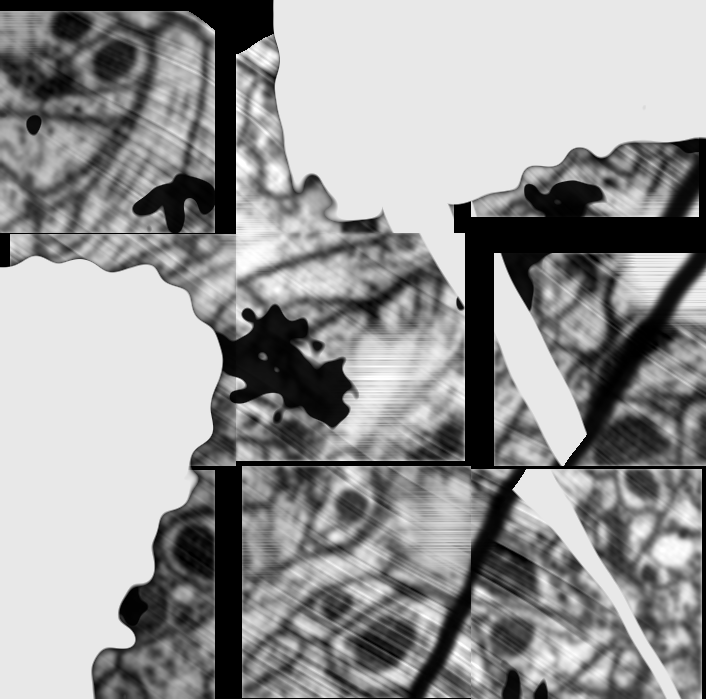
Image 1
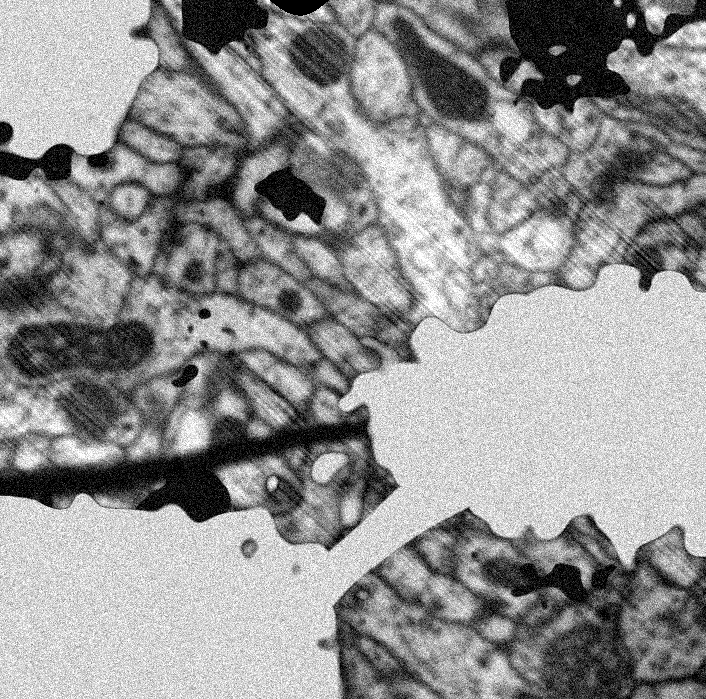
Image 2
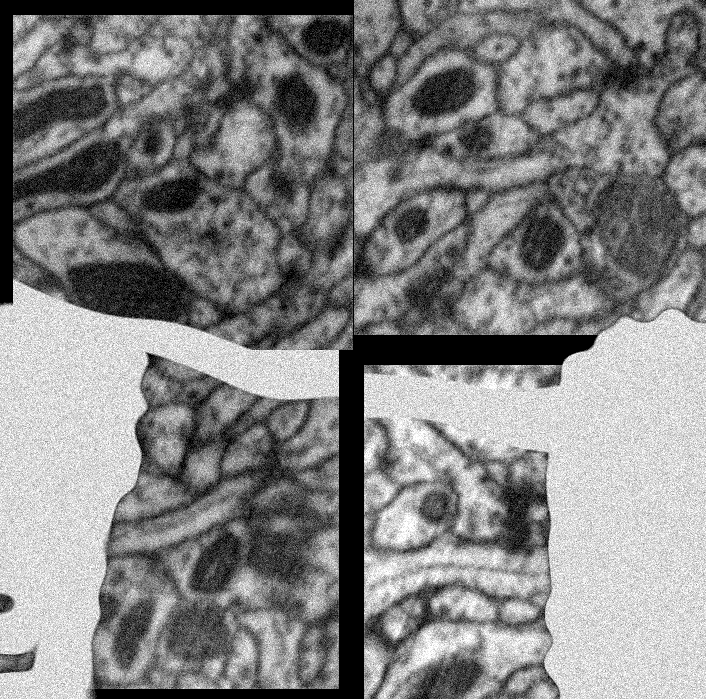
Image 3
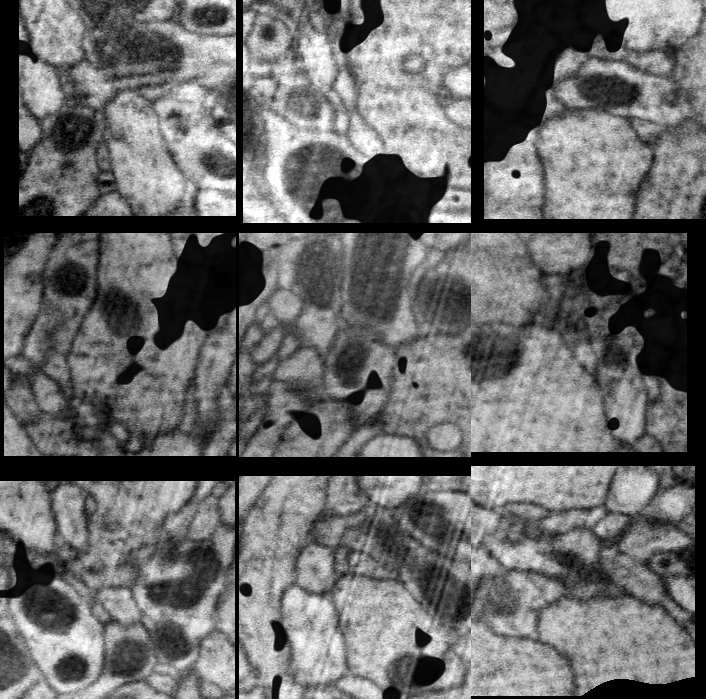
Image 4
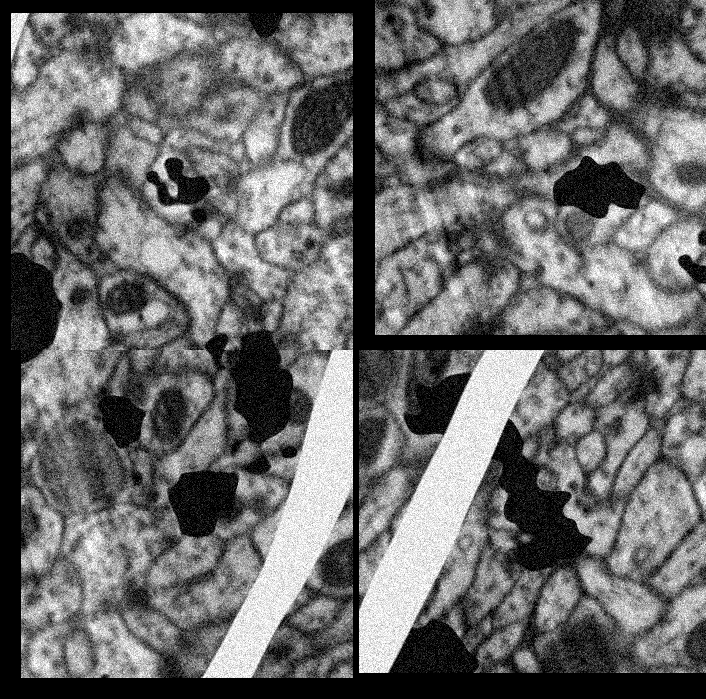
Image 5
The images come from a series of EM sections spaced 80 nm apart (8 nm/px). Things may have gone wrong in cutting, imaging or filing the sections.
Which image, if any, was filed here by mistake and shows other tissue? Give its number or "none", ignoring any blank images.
4

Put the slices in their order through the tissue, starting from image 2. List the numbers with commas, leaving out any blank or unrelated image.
2, 5, 3, 1

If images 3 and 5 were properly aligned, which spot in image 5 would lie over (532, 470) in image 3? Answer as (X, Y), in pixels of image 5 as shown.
(494, 298)

